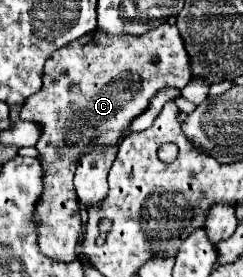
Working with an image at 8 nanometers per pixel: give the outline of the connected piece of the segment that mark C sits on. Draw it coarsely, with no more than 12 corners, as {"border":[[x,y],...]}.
{"border":[[174,25],[54,51],[36,121],[40,249],[78,259],[76,159],[192,79]]}

